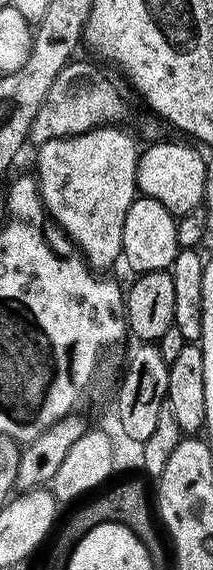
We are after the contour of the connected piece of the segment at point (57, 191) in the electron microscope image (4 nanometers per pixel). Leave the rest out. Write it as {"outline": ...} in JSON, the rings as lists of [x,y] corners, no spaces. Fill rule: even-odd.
{"outline":[[[100,126],[78,136],[59,136],[44,139],[39,153],[35,156],[34,175],[39,182],[39,196],[44,209],[52,221],[63,227],[63,232],[80,248],[82,259],[95,270],[111,270],[123,254],[123,235],[125,234],[125,214],[135,201],[137,189],[137,162],[141,151],[138,139],[134,140],[123,126]]]}

